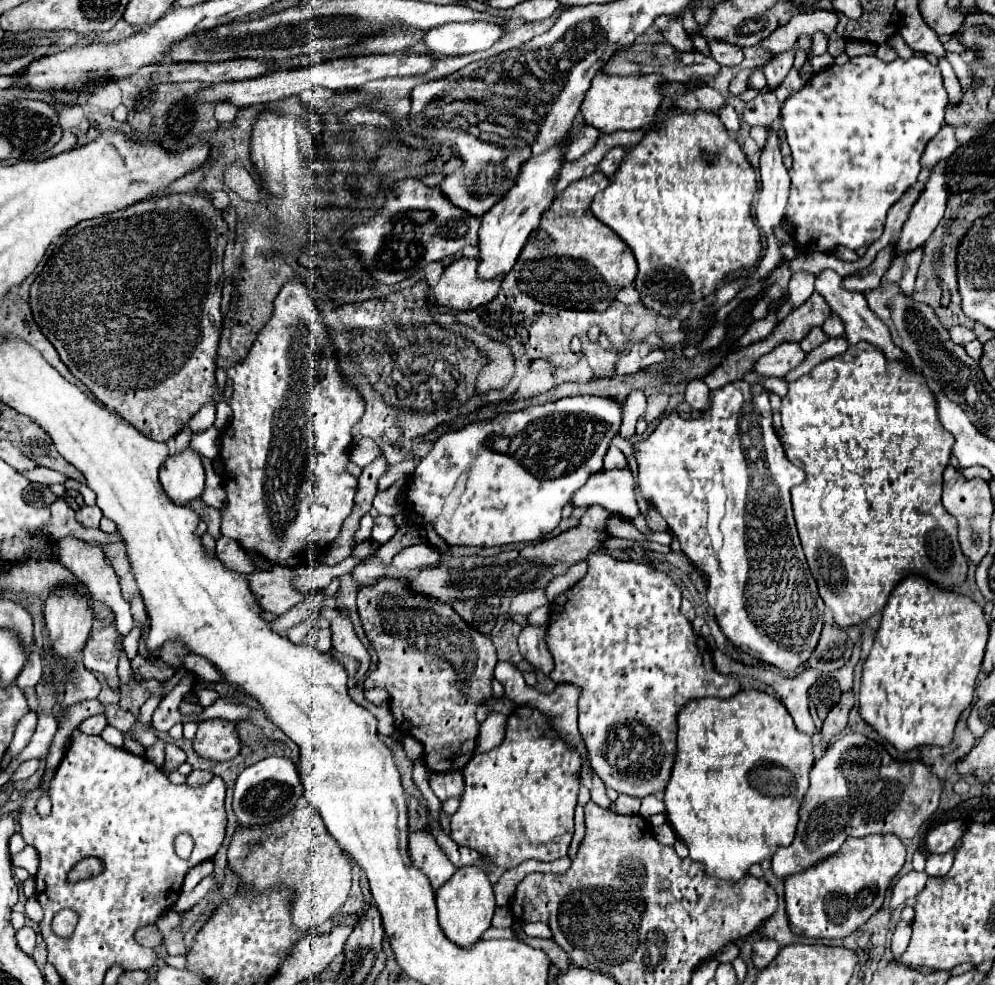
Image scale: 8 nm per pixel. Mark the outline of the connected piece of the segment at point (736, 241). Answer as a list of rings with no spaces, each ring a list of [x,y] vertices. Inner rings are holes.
[[[676,111],[668,117],[668,121],[656,129],[656,131],[648,131],[648,135],[642,139],[640,145],[628,149],[618,173],[614,175],[612,183],[594,197],[594,215],[604,223],[608,225],[634,253],[636,261],[638,261],[638,275],[634,279],[634,287],[636,291],[640,293],[640,303],[654,311],[656,315],[674,315],[680,323],[686,323],[688,321],[688,315],[692,313],[692,307],[696,301],[712,295],[714,291],[718,291],[732,273],[738,273],[738,271],[744,271],[744,269],[752,269],[760,255],[762,255],[762,243],[760,243],[760,231],[752,219],[752,201],[754,201],[754,195],[758,191],[758,181],[756,181],[756,171],[752,169],[752,165],[748,163],[746,155],[742,153],[740,145],[728,137],[728,131],[724,129],[722,121],[716,117],[716,115],[708,115],[708,113],[684,113],[684,111]]]

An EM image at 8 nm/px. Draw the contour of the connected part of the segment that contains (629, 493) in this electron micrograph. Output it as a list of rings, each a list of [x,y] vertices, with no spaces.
[[[630,469],[622,471],[598,471],[588,479],[580,491],[568,501],[576,507],[592,507],[600,505],[610,513],[622,515],[624,519],[634,519],[638,515],[638,505],[634,499],[634,481]]]

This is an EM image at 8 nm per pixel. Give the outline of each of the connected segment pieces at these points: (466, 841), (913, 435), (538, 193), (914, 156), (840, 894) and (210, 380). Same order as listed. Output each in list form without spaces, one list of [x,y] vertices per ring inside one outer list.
[[[518,707],[514,715],[508,717],[506,739],[502,745],[488,753],[474,755],[464,767],[462,775],[466,781],[464,795],[460,799],[458,811],[452,815],[450,837],[458,845],[466,845],[478,851],[490,861],[490,865],[512,869],[526,859],[556,861],[568,853],[574,835],[574,807],[578,797],[578,779],[574,773],[580,771],[582,757],[572,753],[548,727],[546,717],[532,707]]]
[[[860,341],[856,345],[850,345],[844,355],[836,355],[836,357],[816,365],[808,375],[790,383],[788,395],[782,397],[780,413],[782,413],[782,427],[784,427],[784,435],[782,435],[784,451],[786,451],[788,459],[796,467],[804,469],[804,473],[806,473],[806,481],[802,485],[792,487],[792,505],[794,505],[794,519],[796,519],[798,535],[800,535],[802,549],[806,553],[806,561],[812,571],[812,577],[818,583],[820,597],[824,599],[826,607],[834,615],[834,625],[848,629],[848,627],[856,627],[860,623],[866,623],[872,615],[876,615],[878,611],[884,609],[890,591],[902,579],[906,579],[910,575],[924,577],[944,591],[946,589],[956,591],[966,581],[968,559],[960,551],[960,545],[956,539],[956,519],[952,515],[948,515],[940,503],[942,473],[948,465],[948,457],[950,457],[954,439],[952,439],[952,433],[944,431],[944,427],[940,425],[938,415],[936,415],[934,395],[930,393],[930,389],[926,387],[924,379],[918,373],[904,367],[902,363],[886,361],[882,351],[878,351],[874,345],[870,345],[866,341]]]
[[[570,133],[568,139],[564,139],[564,143],[556,143],[556,147],[550,147],[542,155],[530,157],[524,163],[524,167],[520,167],[520,175],[516,177],[516,185],[512,185],[512,189],[508,189],[508,195],[504,195],[504,199],[500,199],[500,203],[492,205],[482,215],[480,267],[478,267],[478,275],[482,279],[506,275],[514,267],[528,235],[538,227],[542,213],[556,199],[554,183],[556,183],[556,175],[558,175],[564,159],[566,159],[566,147],[568,147],[568,141],[572,135],[574,133]]]
[[[860,55],[860,57],[852,57],[848,59],[848,63],[844,65],[832,65],[816,75],[812,75],[812,79],[796,93],[792,93],[782,107],[782,125],[792,149],[792,169],[790,169],[790,179],[792,179],[792,187],[790,187],[790,199],[784,211],[784,219],[788,223],[792,223],[792,231],[794,231],[794,241],[802,251],[820,251],[820,253],[830,253],[836,247],[848,247],[852,251],[864,247],[864,245],[872,245],[876,239],[880,239],[882,231],[884,231],[884,219],[888,209],[900,199],[900,195],[904,195],[904,191],[908,187],[912,187],[918,179],[920,173],[920,157],[928,145],[928,141],[942,129],[944,125],[944,109],[948,105],[948,95],[946,89],[942,85],[942,75],[940,69],[936,65],[932,65],[928,59],[924,57],[912,57],[908,61],[896,59],[892,63],[886,63],[882,59],[878,59],[876,55]]]
[[[896,835],[846,839],[842,849],[800,875],[786,879],[784,901],[790,929],[812,939],[844,939],[880,911],[890,881],[898,875],[906,849]]]
[[[180,193],[170,197],[152,197],[150,201],[140,201],[112,215],[102,215],[92,221],[78,223],[58,239],[44,269],[40,271],[40,275],[34,279],[30,287],[30,307],[34,313],[34,321],[38,323],[42,333],[50,339],[50,343],[56,347],[60,359],[74,373],[74,377],[78,377],[96,395],[96,399],[116,409],[116,413],[120,413],[128,423],[136,425],[136,429],[144,437],[152,437],[154,441],[168,441],[170,437],[174,437],[204,403],[216,397],[214,359],[216,359],[216,349],[218,349],[218,339],[222,329],[220,299],[222,299],[222,287],[226,285],[226,277],[224,277],[224,269],[220,267],[222,253],[218,253],[216,225],[214,225],[214,243],[212,243],[214,215],[216,211],[208,205],[208,199],[200,195]]]

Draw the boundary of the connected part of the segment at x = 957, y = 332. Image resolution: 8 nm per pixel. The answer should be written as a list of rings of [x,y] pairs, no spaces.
[[[962,325],[952,327],[952,329],[950,329],[950,335],[952,335],[952,343],[962,345],[962,347],[964,347],[966,343],[970,343],[970,341],[974,341],[974,339],[976,339],[976,335],[972,333],[972,329],[962,327]]]

